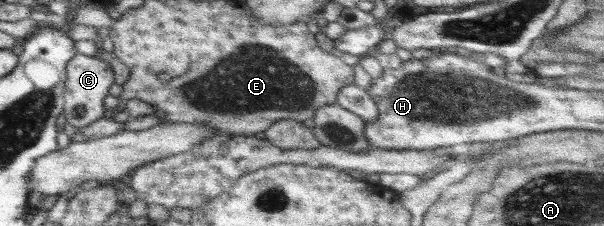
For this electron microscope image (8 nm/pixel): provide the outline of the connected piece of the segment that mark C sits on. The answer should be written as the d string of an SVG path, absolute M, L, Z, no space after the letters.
M77 53L66 65L67 79L64 82L64 112L66 123L75 129L85 129L91 123L99 121L107 113L103 99L107 97L109 87L114 83L113 70L109 62L94 56Z

